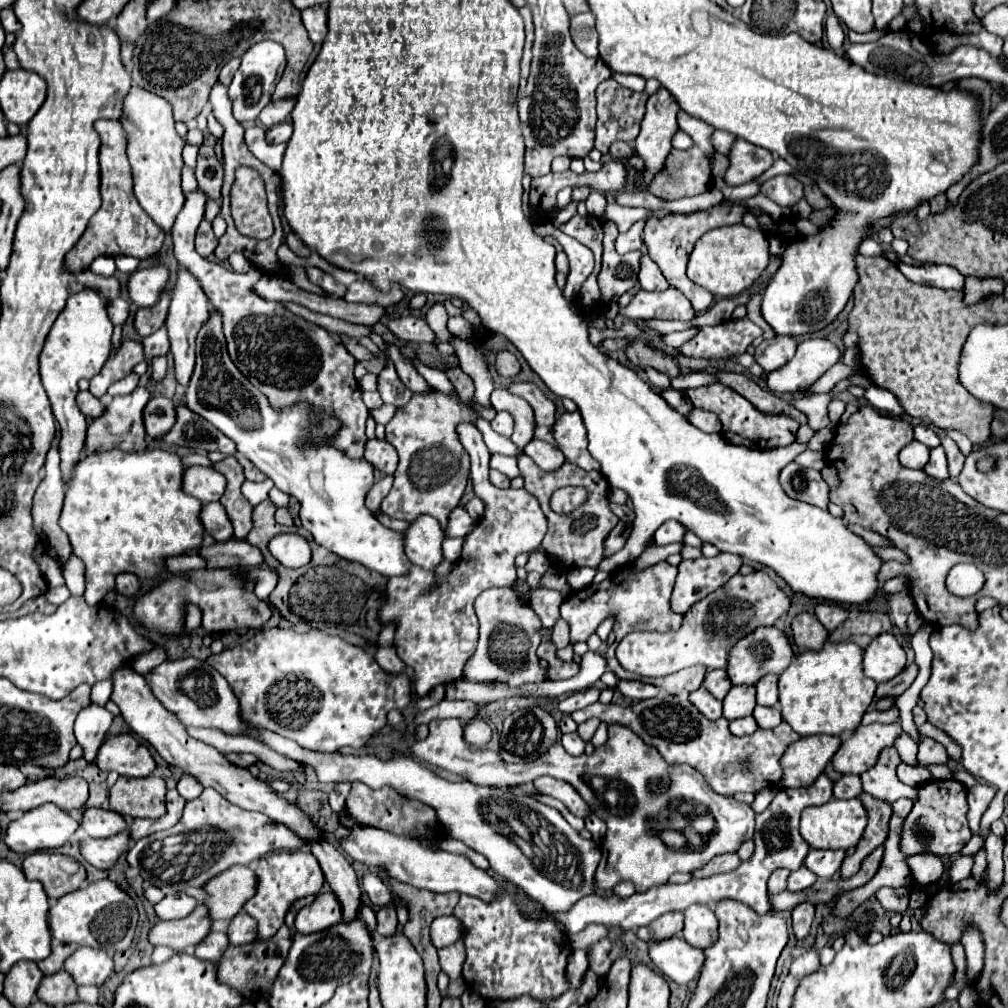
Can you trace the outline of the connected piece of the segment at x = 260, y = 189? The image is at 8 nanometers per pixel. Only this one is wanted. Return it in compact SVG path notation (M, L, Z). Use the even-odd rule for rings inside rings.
M238 168L232 186L232 218L236 230L248 238L270 238L272 216L266 204L264 182L252 168Z

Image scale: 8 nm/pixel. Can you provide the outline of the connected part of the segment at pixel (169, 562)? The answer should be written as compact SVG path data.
M190 552L184 556L172 556L166 559L166 574L176 574L176 572L190 572L190 570L202 570L206 568L204 558L200 558L198 552Z

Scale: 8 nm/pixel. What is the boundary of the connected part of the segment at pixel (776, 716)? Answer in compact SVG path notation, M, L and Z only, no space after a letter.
M756 706L754 718L756 718L756 722L758 722L760 728L776 728L782 722L782 714L780 714L778 706L774 706L774 708Z

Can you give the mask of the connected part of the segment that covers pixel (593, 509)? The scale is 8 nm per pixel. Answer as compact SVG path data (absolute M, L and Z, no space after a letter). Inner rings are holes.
M518 456L518 468L526 480L526 490L538 498L540 508L542 508L544 516L548 518L548 530L544 534L544 542L540 548L562 570L584 568L584 566L598 568L598 564L604 558L604 540L618 522L618 518L608 510L608 488L610 486L608 486L608 480L604 478L604 474L594 472L594 470L592 472L580 470L578 466L572 466L570 462L564 462L564 466L560 466L560 470L552 470L552 474L548 474L544 470L540 470L536 466L536 462L532 462L532 458L528 458L528 456ZM566 486L584 486L584 490L588 490L588 502L584 502L584 506L574 510L572 514L556 514L550 510L552 492L556 492L558 488L566 488Z

